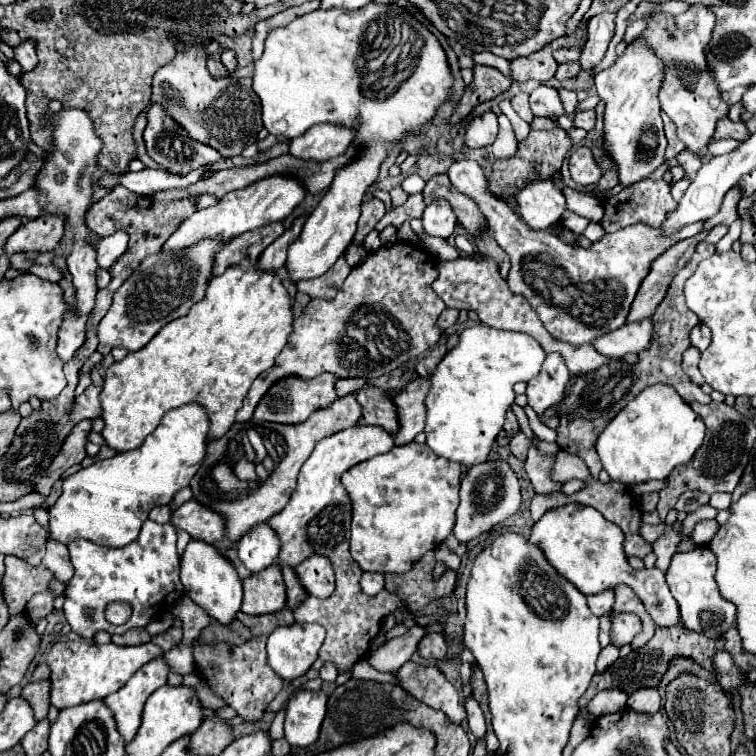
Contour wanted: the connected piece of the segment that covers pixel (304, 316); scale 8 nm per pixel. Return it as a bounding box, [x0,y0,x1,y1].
[236,242,446,422]

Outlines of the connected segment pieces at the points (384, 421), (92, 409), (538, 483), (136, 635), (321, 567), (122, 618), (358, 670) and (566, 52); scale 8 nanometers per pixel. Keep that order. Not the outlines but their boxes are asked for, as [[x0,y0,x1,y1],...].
[[356,386,398,432],[70,386,100,422],[526,446,562,494],[112,628,152,646],[294,556,334,598],[106,602,132,626],[352,660,398,684],[554,48,582,62]]

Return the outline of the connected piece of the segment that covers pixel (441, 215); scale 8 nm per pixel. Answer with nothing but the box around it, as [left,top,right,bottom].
[422,200,456,238]

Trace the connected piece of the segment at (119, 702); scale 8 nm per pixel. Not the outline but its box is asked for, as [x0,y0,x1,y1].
[104,658,168,742]

